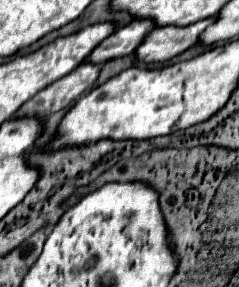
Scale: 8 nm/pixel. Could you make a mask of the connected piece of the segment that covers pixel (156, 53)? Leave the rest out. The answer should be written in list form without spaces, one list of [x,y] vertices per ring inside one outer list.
[[[217,18],[199,20],[199,24],[191,24],[187,28],[155,28],[143,44],[137,48],[139,64],[151,64],[151,62],[167,62],[173,56],[185,52],[187,48],[195,46],[199,42],[199,36],[207,26],[211,26]]]

